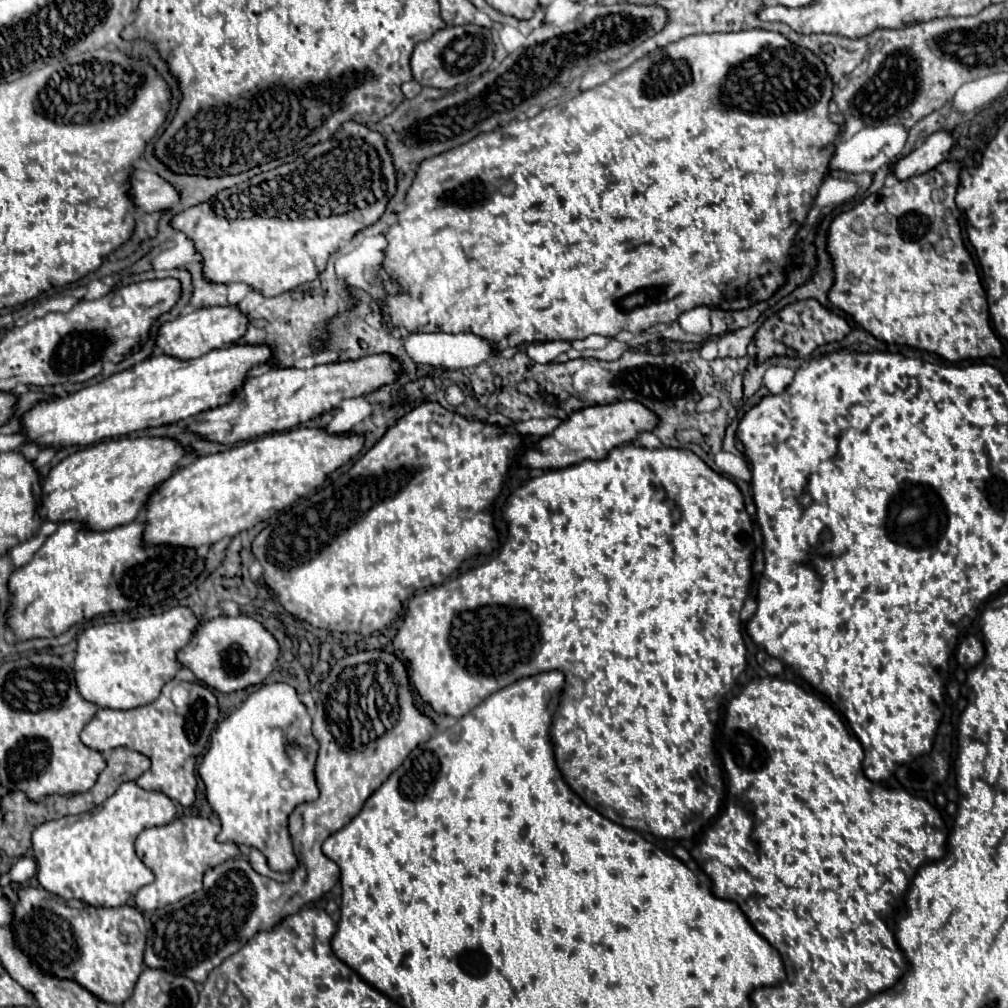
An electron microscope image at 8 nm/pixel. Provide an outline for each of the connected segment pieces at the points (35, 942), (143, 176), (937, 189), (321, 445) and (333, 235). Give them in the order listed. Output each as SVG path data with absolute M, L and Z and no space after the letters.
M20 888L18 902L12 908L12 930L16 946L44 972L54 978L74 980L98 1000L106 1004L120 1006L124 1004L136 986L140 972L144 970L142 954L146 944L146 926L144 916L130 906L120 908L92 908L80 900L64 900L56 894L46 892L44 888Z
M134 170L132 178L132 200L144 212L162 212L180 202L180 190L168 180L148 170Z
M942 162L938 164L934 170L896 182L894 186L884 186L880 192L870 194L868 198L864 198L860 204L856 204L852 210L842 212L840 216L834 218L832 226L830 226L830 234L828 234L828 250L830 256L834 260L834 286L828 294L830 302L836 308L842 308L846 314L850 314L864 330L868 330L874 338L884 340L888 344L904 344L904 346L912 346L918 350L928 350L934 352L950 362L958 362L958 360L970 360L970 358L988 358L988 356L1002 356L1002 342L1000 338L994 334L994 330L990 328L990 318L988 318L988 302L986 302L986 292L982 288L978 270L974 266L974 260L970 256L970 252L964 246L962 240L962 230L960 230L960 210L956 206L956 192L958 192L958 182L960 182L960 162Z
M296 428L288 432L268 434L234 446L224 452L202 456L198 462L184 466L168 478L152 496L146 508L144 540L148 544L170 544L198 548L214 544L222 538L232 538L254 524L268 520L270 514L290 506L314 488L318 488L334 470L348 464L364 446L362 434L330 434L326 428Z
M350 120L330 140L312 146L298 160L176 214L172 226L194 240L196 250L204 256L208 280L246 282L264 296L278 296L318 278L328 258L344 242L376 224L394 198L396 182L386 138Z

